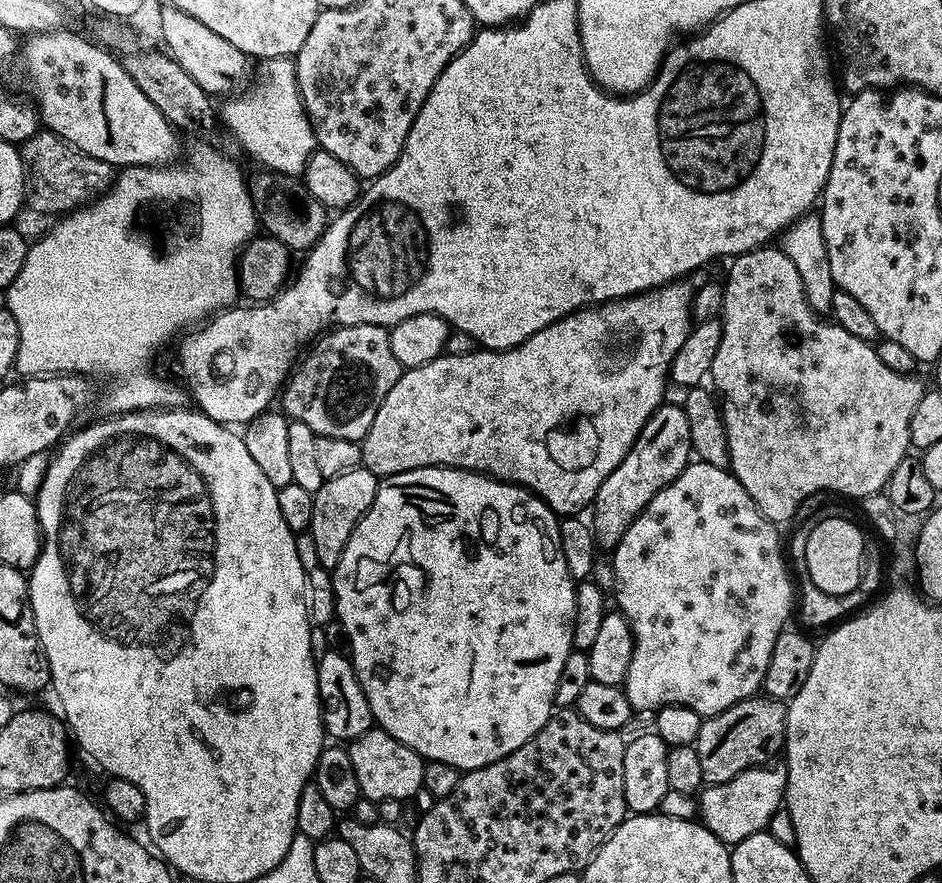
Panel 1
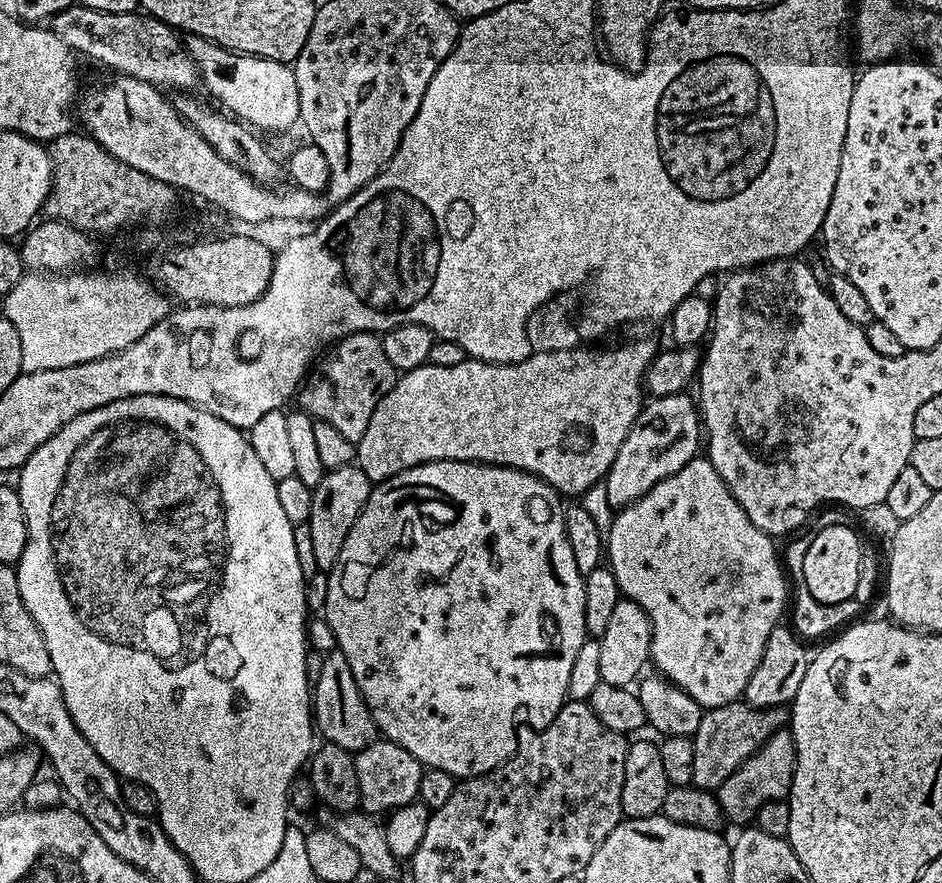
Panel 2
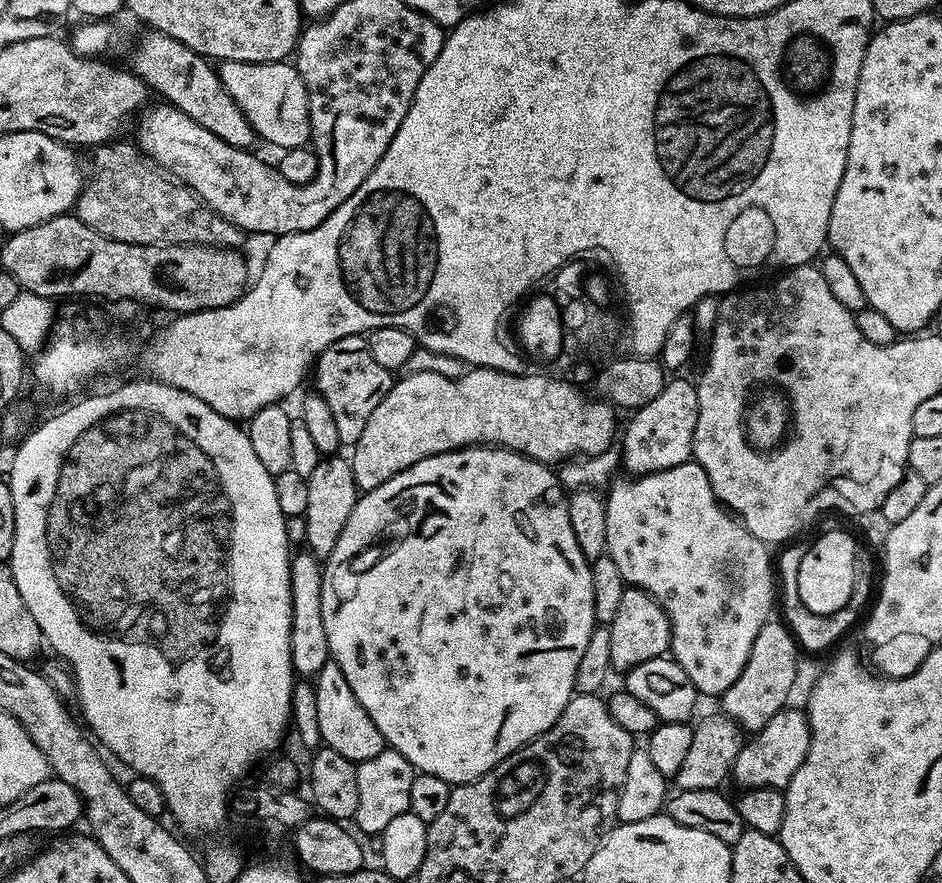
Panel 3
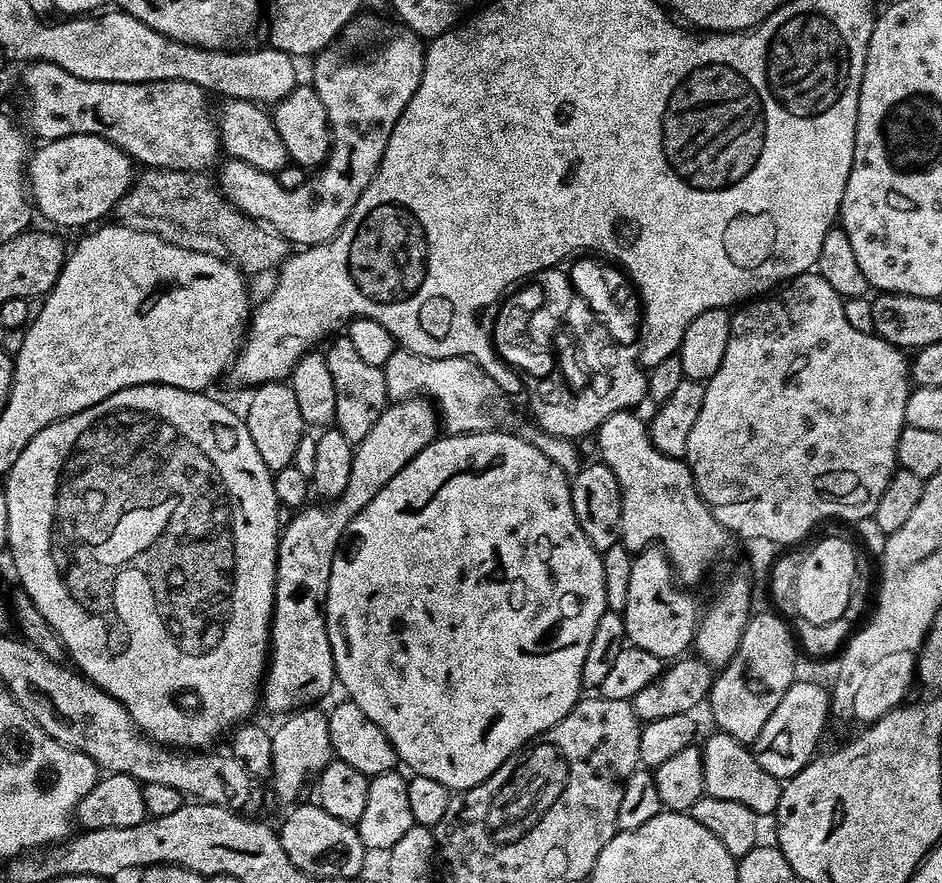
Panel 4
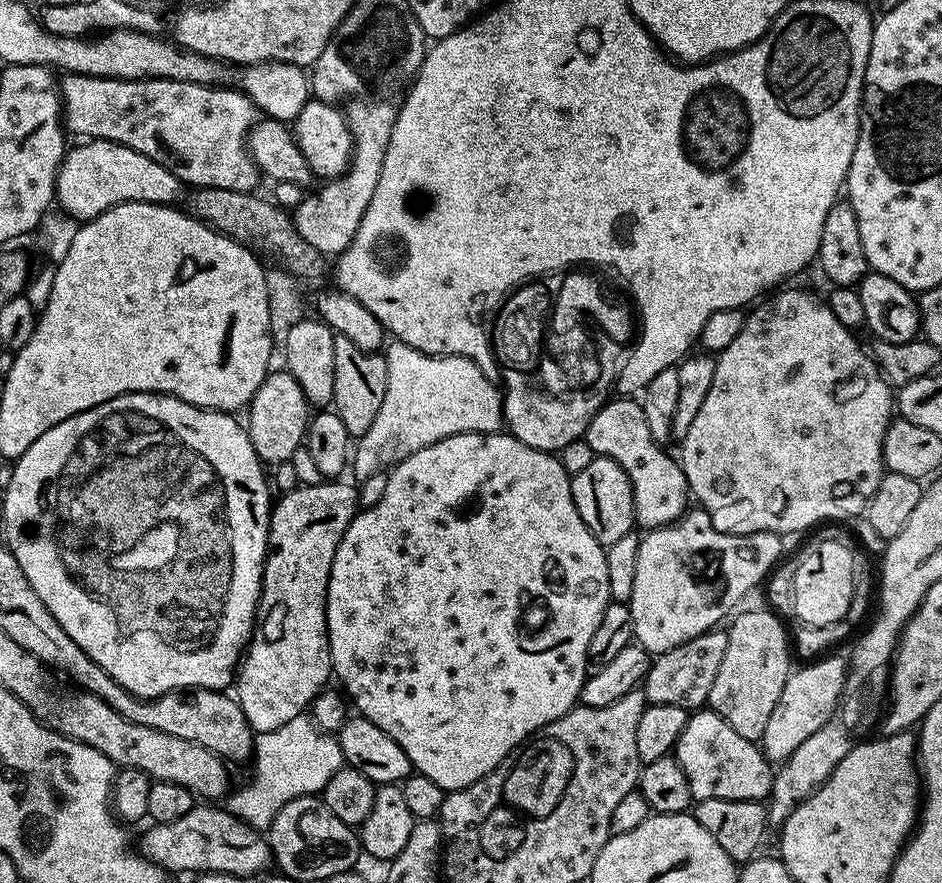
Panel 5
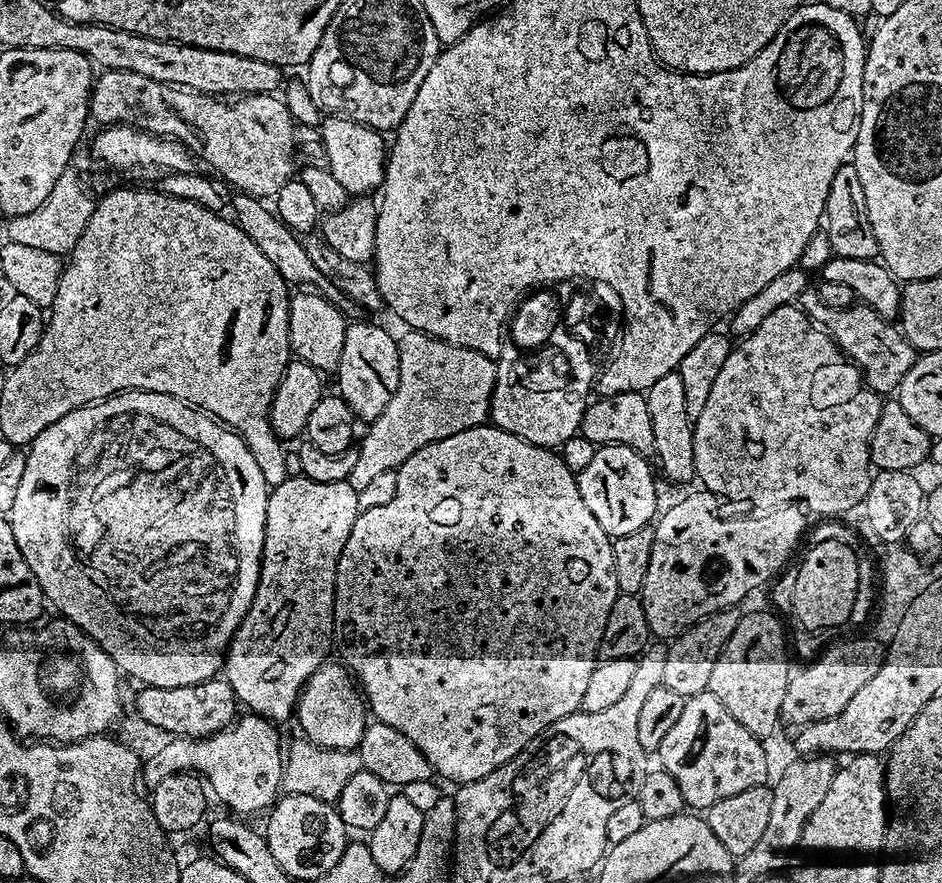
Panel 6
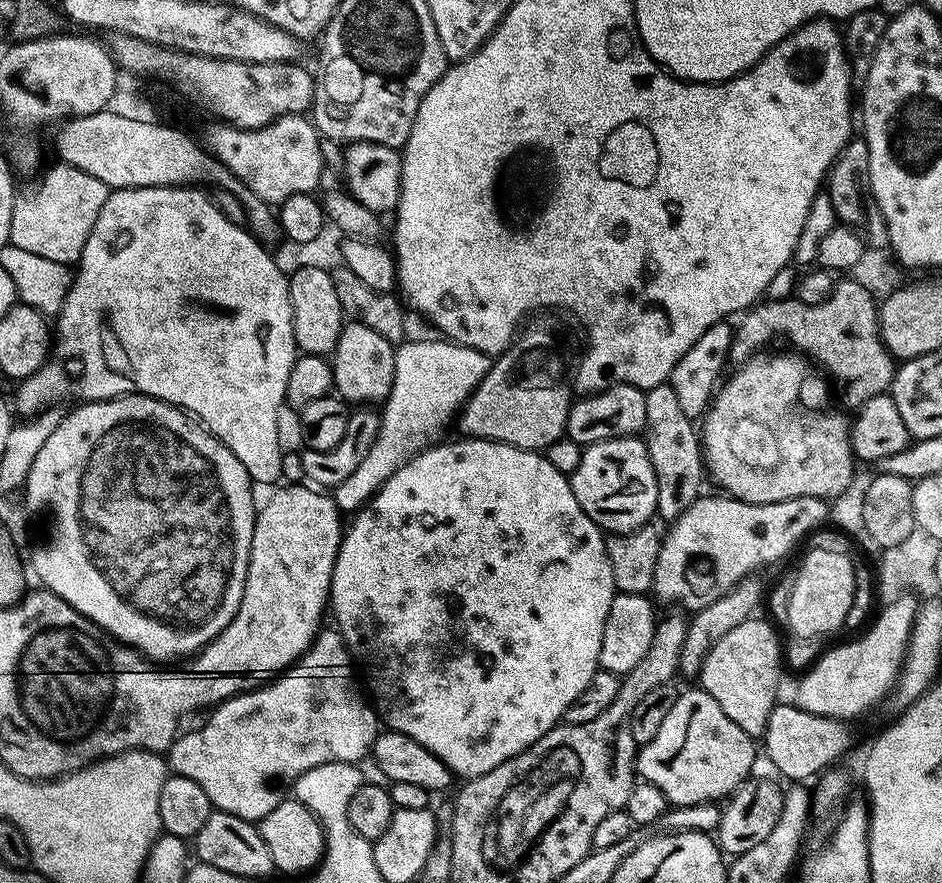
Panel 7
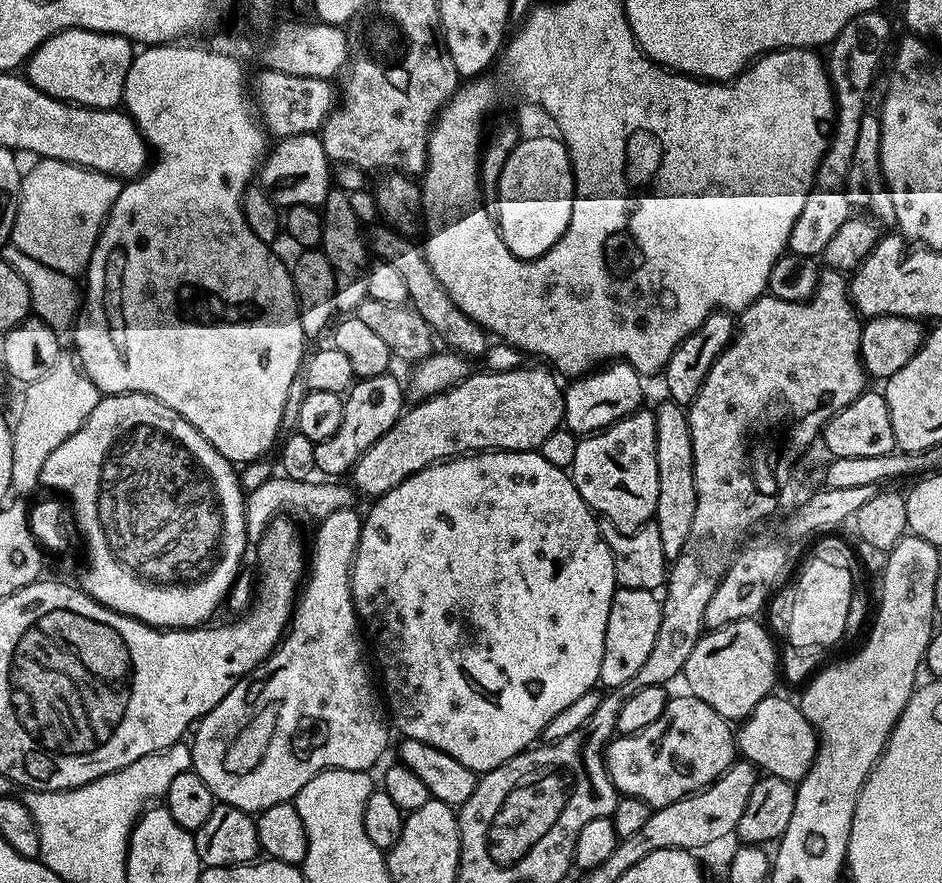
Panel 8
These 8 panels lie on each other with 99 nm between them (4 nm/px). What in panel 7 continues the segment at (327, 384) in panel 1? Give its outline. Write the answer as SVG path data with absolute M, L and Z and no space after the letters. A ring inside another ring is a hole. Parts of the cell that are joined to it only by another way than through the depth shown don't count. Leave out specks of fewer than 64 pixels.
M355 322L345 323L331 357L332 382L341 400L352 406L376 406L391 394L395 376L395 352L393 341L370 330L370 326Z

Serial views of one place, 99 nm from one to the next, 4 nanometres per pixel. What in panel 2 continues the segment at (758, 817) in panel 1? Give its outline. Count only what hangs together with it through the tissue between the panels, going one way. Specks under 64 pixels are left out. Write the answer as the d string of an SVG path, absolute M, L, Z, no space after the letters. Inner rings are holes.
M781 730L772 735L718 790L720 805L725 817L739 826L744 826L755 817L762 805L771 800L783 800L792 785L792 775L796 765L796 747L791 731Z

